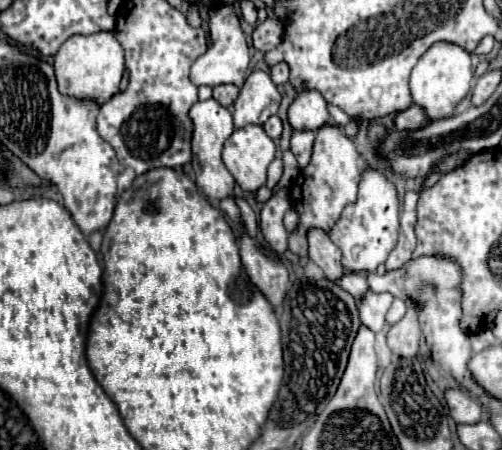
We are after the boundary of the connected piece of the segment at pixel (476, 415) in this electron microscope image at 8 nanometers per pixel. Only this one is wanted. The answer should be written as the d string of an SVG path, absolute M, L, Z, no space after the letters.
M447 389L445 391L447 405L449 405L449 415L453 413L453 421L457 425L475 425L483 419L483 409L477 401L467 397L465 393L457 389Z

